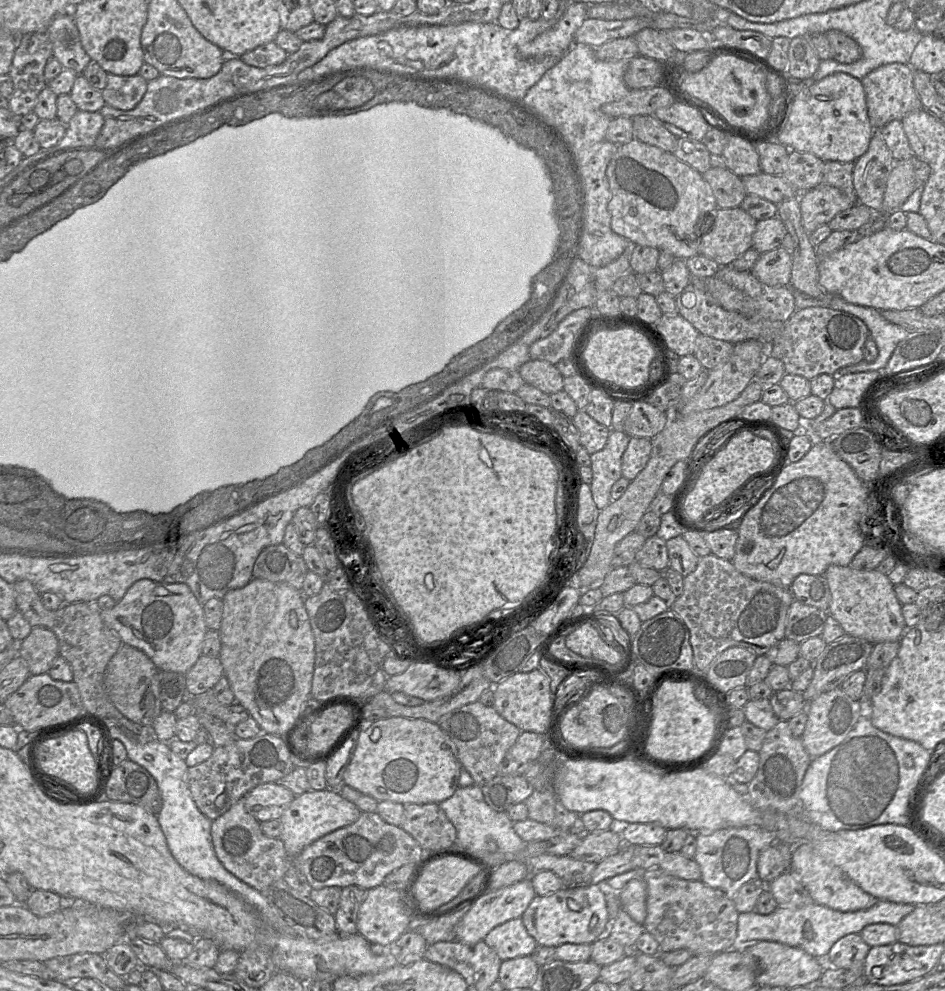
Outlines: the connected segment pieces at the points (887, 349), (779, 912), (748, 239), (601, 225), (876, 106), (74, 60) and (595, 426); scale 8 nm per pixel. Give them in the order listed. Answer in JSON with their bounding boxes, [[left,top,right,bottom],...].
[[829,296,909,375],[737,900,915,970],[698,207,757,266],[520,43,631,267],[861,63,924,128],[48,12,91,74],[572,410,611,455]]

